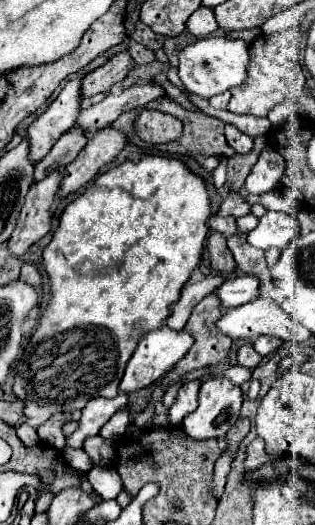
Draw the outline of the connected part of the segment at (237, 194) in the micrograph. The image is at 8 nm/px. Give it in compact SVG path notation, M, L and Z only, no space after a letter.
M227 189L227 197L225 197L225 201L219 209L219 215L223 215L223 217L229 217L229 215L243 217L247 213L251 213L251 205L245 201L245 193L241 189L239 191Z

